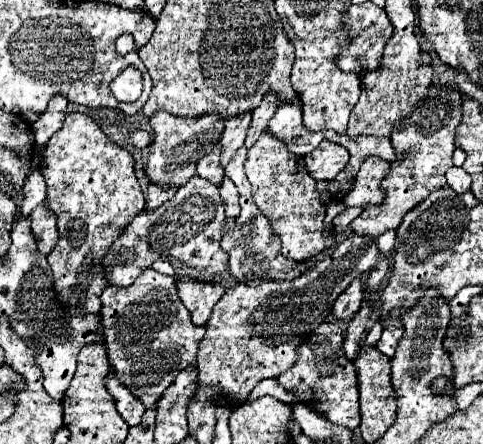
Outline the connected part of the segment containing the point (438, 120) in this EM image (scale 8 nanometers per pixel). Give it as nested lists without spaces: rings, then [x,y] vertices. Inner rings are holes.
[[[431,83],[427,89],[427,97],[421,99],[411,115],[399,121],[391,131],[395,159],[391,161],[389,173],[381,181],[381,189],[385,191],[383,203],[365,207],[363,213],[349,225],[351,231],[377,239],[381,233],[397,229],[405,213],[419,205],[423,199],[427,199],[433,191],[449,187],[445,173],[449,167],[453,167],[455,131],[461,123],[461,109],[465,97],[459,91],[441,83]]]

